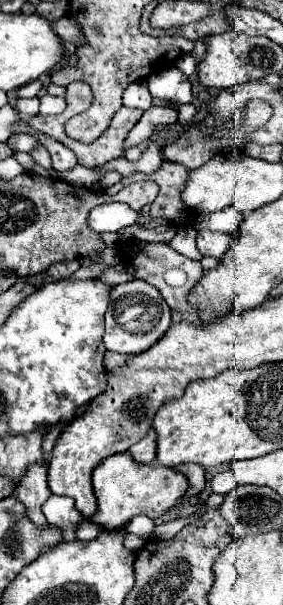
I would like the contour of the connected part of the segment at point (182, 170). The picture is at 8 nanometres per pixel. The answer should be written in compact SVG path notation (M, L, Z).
M164 161L158 171L150 173L150 175L146 175L146 173L134 173L130 177L124 177L120 183L116 183L108 191L124 189L126 185L142 181L142 179L154 181L160 187L160 191L158 191L158 197L154 199L154 203L151 204L150 215L154 219L164 217L164 219L168 219L169 224L175 223L177 225L184 218L184 215L190 215L188 207L180 201L180 193L182 193L182 187L186 183L186 175L188 175L188 169L184 165Z

